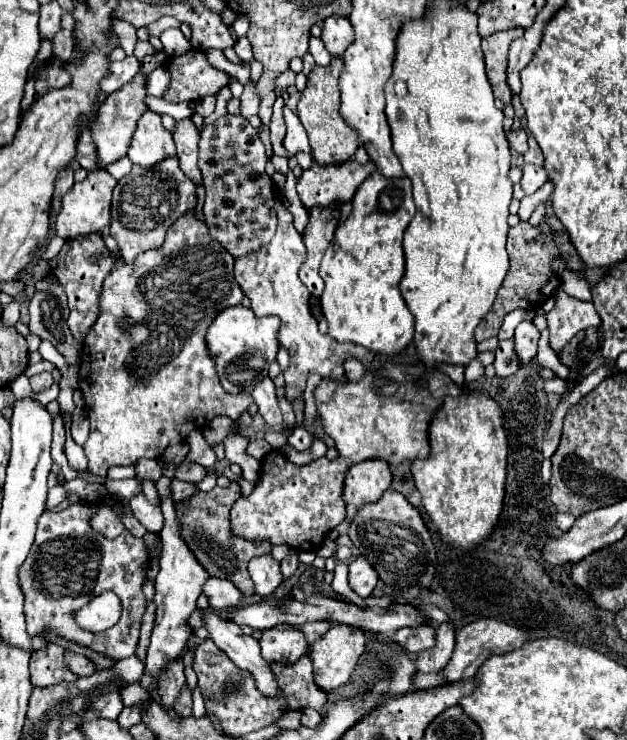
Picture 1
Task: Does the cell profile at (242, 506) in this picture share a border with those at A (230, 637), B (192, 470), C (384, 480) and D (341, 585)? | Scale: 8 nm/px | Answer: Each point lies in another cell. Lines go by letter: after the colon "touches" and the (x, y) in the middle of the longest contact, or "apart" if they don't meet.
A: apart
B: apart
C: touches (343, 484)
D: apart

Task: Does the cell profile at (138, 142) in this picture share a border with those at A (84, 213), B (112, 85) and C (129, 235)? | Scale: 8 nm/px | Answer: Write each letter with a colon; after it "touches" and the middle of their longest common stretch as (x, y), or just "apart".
A: apart
B: apart
C: touches (153, 164)

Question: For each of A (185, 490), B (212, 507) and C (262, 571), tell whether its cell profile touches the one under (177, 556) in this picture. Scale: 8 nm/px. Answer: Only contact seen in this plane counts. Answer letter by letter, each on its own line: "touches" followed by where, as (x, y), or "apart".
A: touches (170, 493)
B: touches (187, 544)
C: apart

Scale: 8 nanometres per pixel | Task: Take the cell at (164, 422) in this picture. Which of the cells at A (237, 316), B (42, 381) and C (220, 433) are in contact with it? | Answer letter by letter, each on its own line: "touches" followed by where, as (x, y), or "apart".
A: touches (212, 358)
B: apart
C: touches (219, 416)

